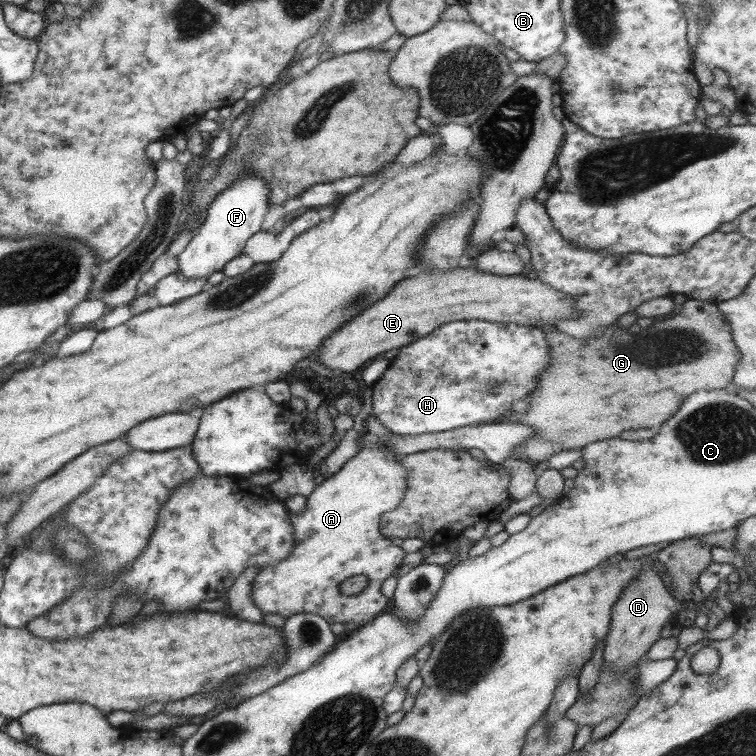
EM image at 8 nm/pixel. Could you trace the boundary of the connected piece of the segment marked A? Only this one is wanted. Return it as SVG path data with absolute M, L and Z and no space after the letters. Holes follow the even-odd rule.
M365 438L358 442L357 454L349 458L337 472L323 480L319 485L315 485L311 494L306 496L305 507L299 513L289 514L289 522L293 526L293 550L287 558L279 560L273 566L261 568L259 574L255 576L251 584L251 601L263 614L279 614L287 619L293 614L309 613L315 614L326 620L328 624L332 622L353 621L353 624L367 624L379 613L384 613L390 604L390 600L385 598L379 587L383 580L389 578L393 570L401 565L404 557L403 550L399 546L393 546L390 539L385 539L379 535L379 517L384 512L395 509L405 493L405 468L397 454L389 452L383 448L382 438L375 440ZM363 574L369 582L363 592L355 594L349 599L341 597L338 586L351 576Z

